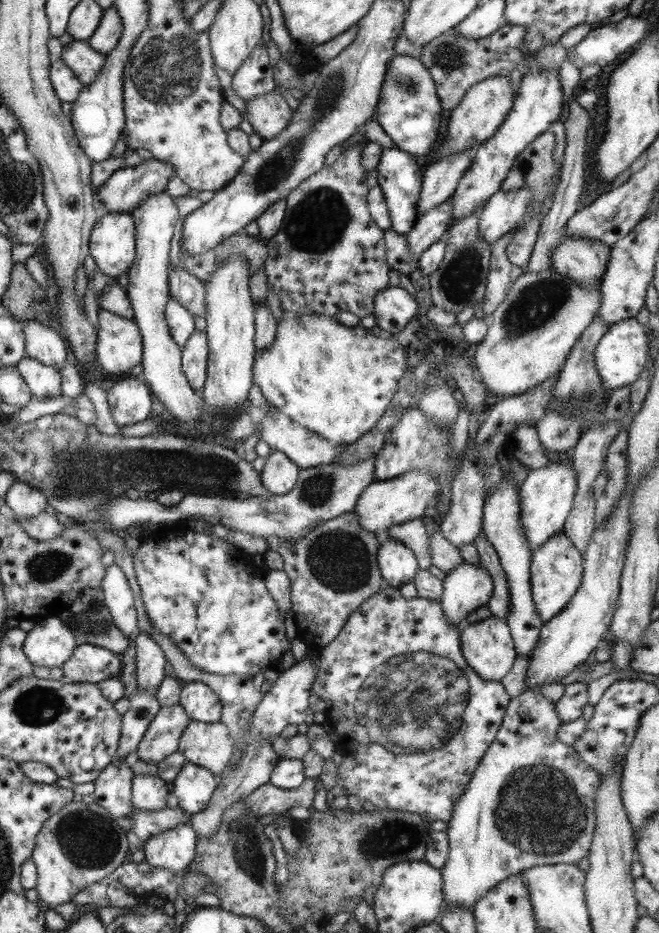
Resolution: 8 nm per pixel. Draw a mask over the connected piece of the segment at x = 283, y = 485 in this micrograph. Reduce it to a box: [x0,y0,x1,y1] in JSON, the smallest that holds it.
[260,451,300,498]

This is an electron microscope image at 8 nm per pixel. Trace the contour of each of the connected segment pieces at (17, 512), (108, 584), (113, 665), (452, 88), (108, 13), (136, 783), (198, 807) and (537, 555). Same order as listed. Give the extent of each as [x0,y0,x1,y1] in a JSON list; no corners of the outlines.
[[4,481,47,518],[100,563,138,640],[60,644,122,684],[418,22,525,111],[86,6,123,55],[131,775,167,810],[172,761,217,815],[529,531,583,622]]

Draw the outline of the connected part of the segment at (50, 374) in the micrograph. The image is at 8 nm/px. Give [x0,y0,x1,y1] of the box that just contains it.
[14,355,62,400]

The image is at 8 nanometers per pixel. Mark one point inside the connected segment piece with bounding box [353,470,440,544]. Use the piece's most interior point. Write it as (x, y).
(383, 503)

